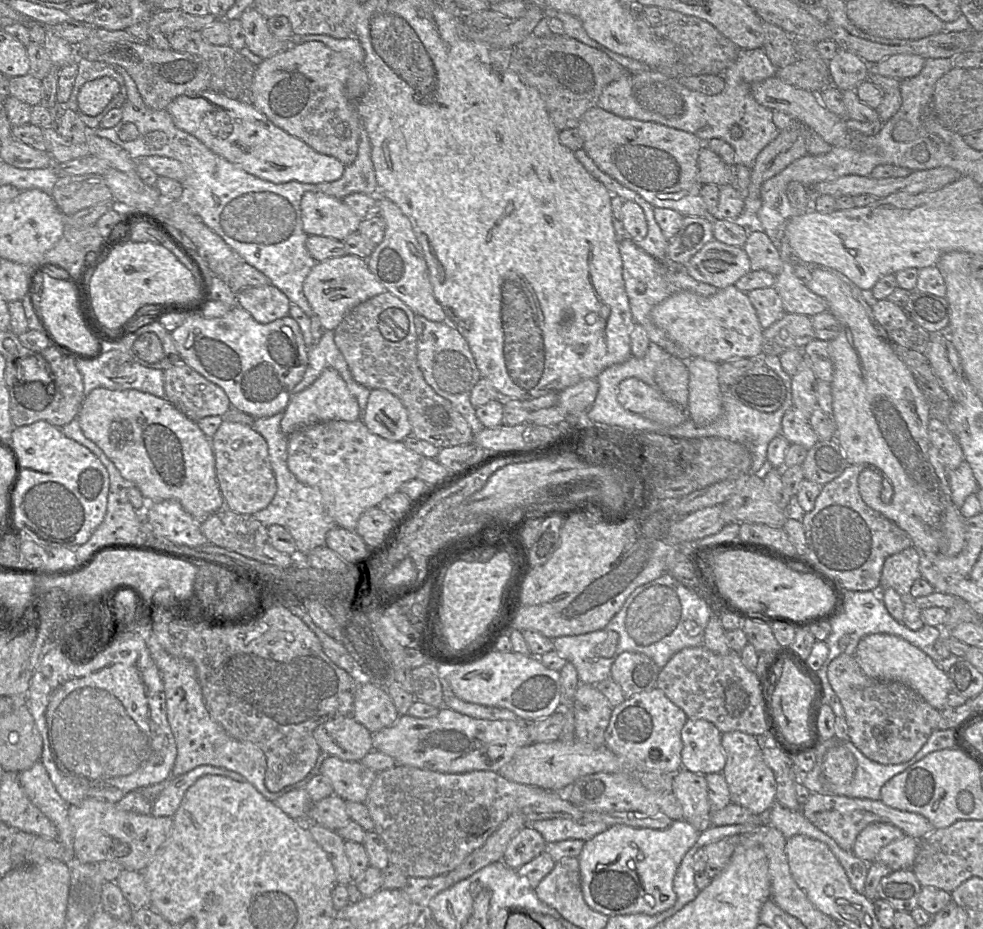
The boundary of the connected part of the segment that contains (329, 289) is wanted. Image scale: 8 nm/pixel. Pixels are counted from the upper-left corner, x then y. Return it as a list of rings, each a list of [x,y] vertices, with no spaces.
[[[350,254],[316,262],[303,282],[303,293],[312,311],[328,331],[335,330],[354,307],[385,291],[385,287],[369,270],[367,259]]]

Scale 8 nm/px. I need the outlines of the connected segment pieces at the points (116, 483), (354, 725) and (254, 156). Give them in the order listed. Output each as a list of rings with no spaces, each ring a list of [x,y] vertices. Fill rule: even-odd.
[[[77,417],[63,427],[57,427],[68,438],[78,442],[89,449],[103,464],[109,475],[109,490],[107,498],[106,513],[103,521],[93,531],[88,541],[75,549],[77,561],[85,558],[94,548],[109,542],[131,542],[136,541],[139,533],[140,522],[136,511],[144,504],[144,498],[139,489],[128,483],[119,473],[113,462],[105,453],[91,440],[86,438],[80,428]]]
[[[351,715],[322,723],[313,736],[323,752],[345,761],[360,761],[373,749],[370,731]]]
[[[206,90],[196,96],[181,95],[167,107],[175,125],[195,136],[217,155],[246,172],[275,184],[297,181],[319,184],[338,180],[345,165],[316,152],[302,140],[275,126],[253,104]]]

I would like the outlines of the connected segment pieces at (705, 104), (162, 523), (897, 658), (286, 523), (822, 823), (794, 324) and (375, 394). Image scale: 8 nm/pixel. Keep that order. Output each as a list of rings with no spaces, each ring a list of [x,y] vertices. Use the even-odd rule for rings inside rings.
[[[545,9],[544,14],[545,17],[561,20],[567,37],[605,53],[630,73],[611,82],[603,89],[597,101],[597,107],[620,117],[655,122],[692,133],[703,143],[713,138],[722,139],[734,149],[735,164],[744,165],[749,169],[753,167],[759,152],[778,136],[780,131],[773,123],[773,111],[760,105],[751,92],[753,83],[773,77],[777,71],[762,48],[741,49],[736,60],[721,74],[725,81],[723,91],[717,95],[708,96],[689,90],[679,84],[676,79],[651,70],[642,62],[614,53],[600,45],[589,37],[578,18],[554,9]],[[733,126],[742,128],[741,138],[732,137]]]
[[[165,500],[157,503],[148,503],[147,522],[154,534],[178,545],[197,547],[208,542],[200,531],[201,520],[188,514],[175,501]]]
[[[869,634],[862,638],[854,654],[862,671],[880,681],[900,682],[917,692],[927,703],[938,711],[946,707],[950,683],[946,672],[920,648],[891,634]]]
[[[279,412],[270,417],[256,418],[252,425],[252,429],[258,432],[267,443],[269,461],[277,485],[276,494],[270,504],[253,516],[266,527],[274,524],[284,527],[294,538],[298,556],[306,557],[314,548],[325,545],[326,534],[336,524],[327,513],[319,490],[301,483],[288,469],[288,436],[282,432],[280,427],[283,414]]]
[[[812,793],[808,801],[801,806],[801,812],[814,826],[828,834],[846,851],[852,851],[857,835],[870,823],[890,823],[900,828],[905,835],[916,839],[921,839],[935,830],[928,819],[921,814],[889,807],[881,800]]]
[[[787,314],[763,330],[762,355],[780,356],[790,349],[803,349],[816,339],[811,317]]]
[[[385,389],[371,390],[362,421],[371,433],[391,442],[402,442],[412,432],[406,408]]]

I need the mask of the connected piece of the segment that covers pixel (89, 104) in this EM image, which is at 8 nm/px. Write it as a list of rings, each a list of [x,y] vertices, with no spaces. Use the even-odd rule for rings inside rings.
[[[110,76],[87,81],[78,92],[79,108],[88,116],[97,116],[103,112],[119,91],[120,84]]]

